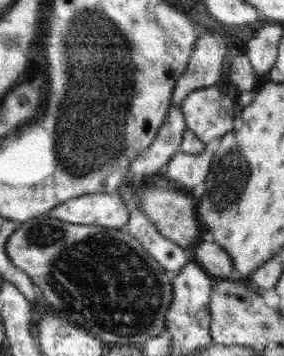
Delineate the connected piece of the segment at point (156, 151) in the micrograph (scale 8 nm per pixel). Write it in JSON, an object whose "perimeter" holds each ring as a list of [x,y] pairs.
{"perimeter":[[[171,103],[165,122],[157,131],[155,140],[129,166],[130,179],[142,179],[161,173],[169,160],[180,151],[181,141],[186,130],[181,105]]]}

